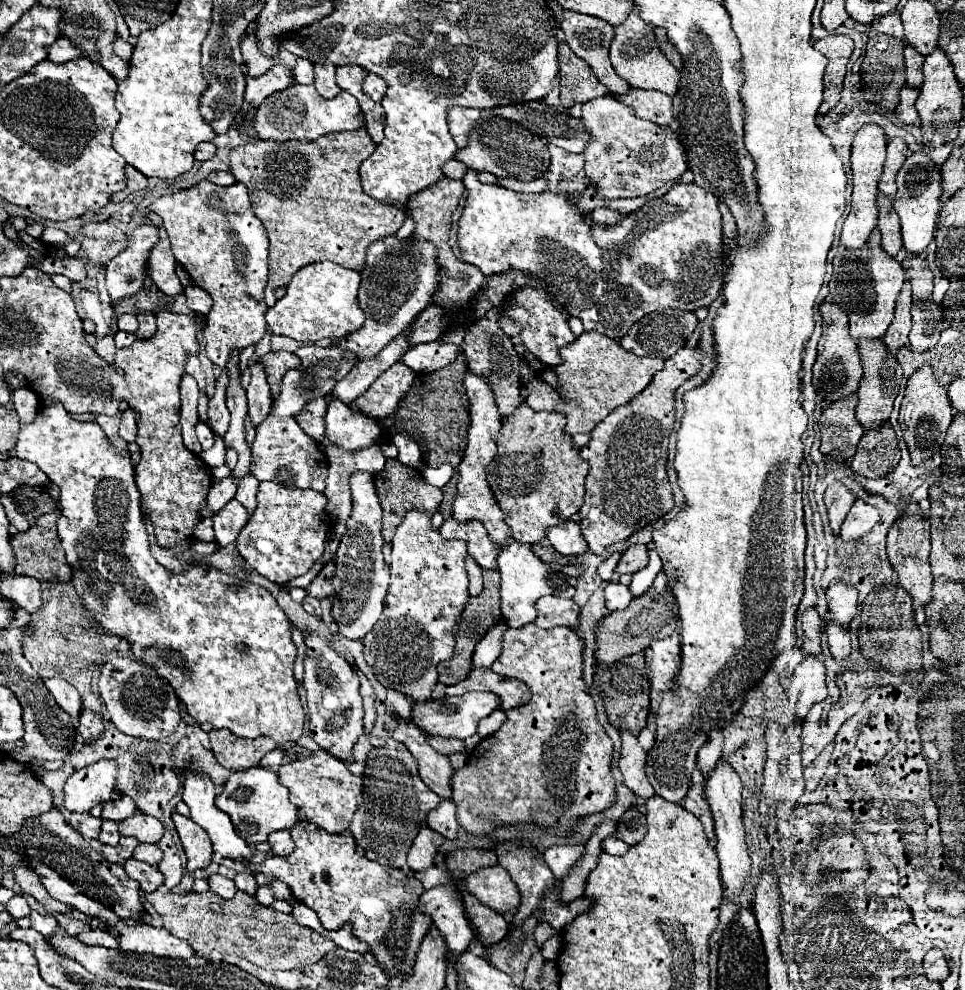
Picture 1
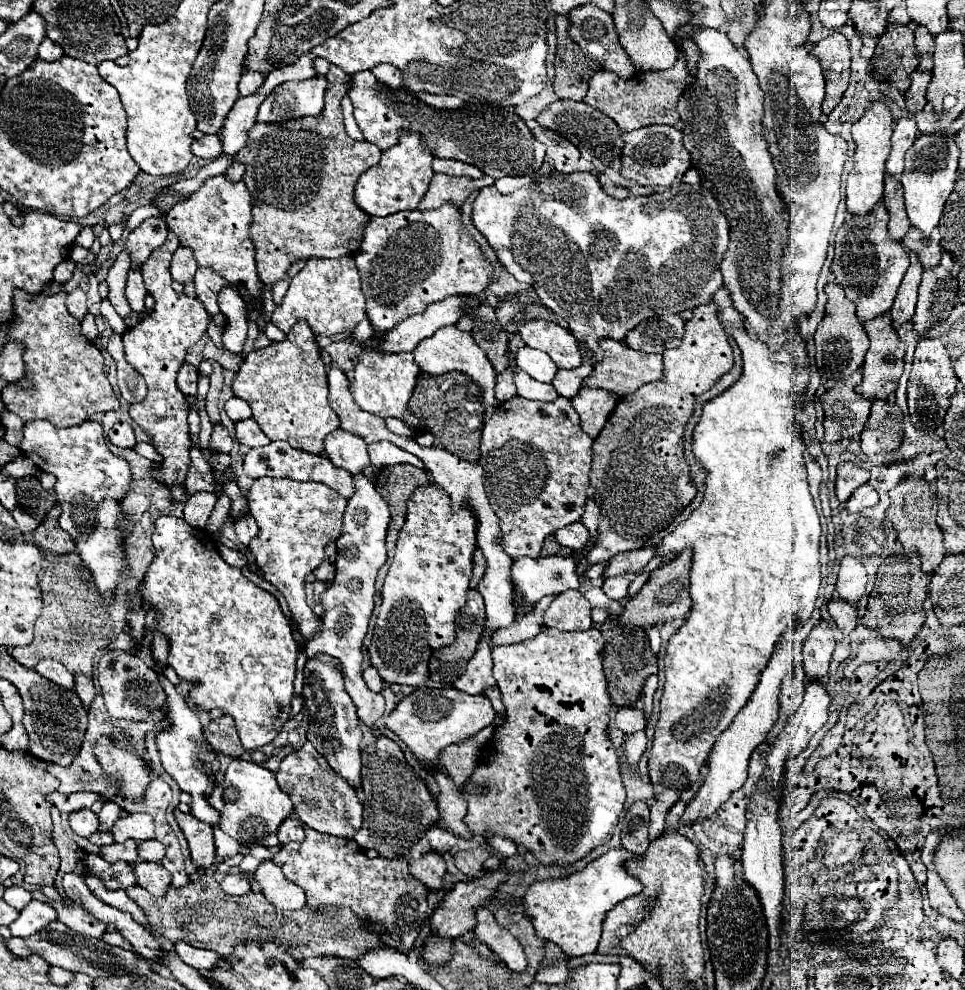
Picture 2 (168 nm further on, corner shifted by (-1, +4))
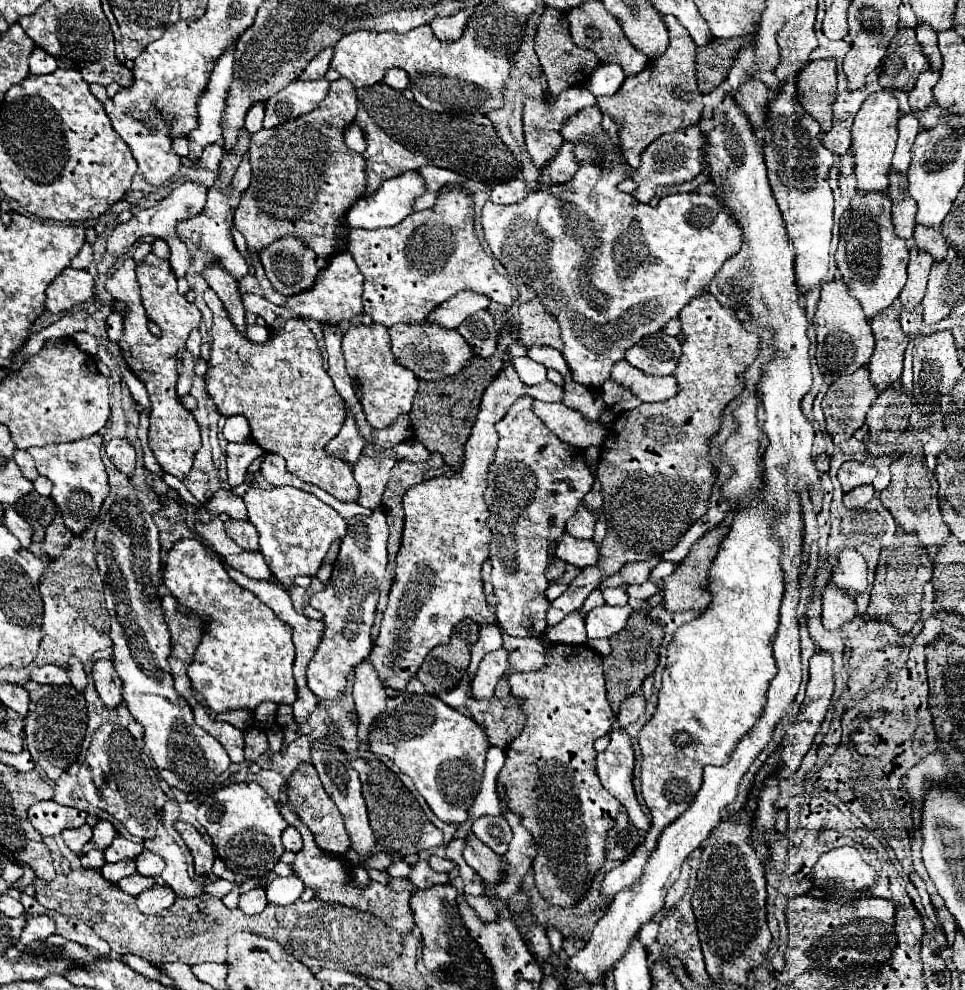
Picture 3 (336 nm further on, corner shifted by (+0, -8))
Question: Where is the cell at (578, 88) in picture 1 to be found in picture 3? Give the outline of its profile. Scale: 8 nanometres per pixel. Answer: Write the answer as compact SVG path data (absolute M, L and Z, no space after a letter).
M545 7L541 23L539 23L539 31L535 37L535 53L541 61L541 69L549 83L551 99L557 99L557 95L569 87L585 87L585 81L589 81L593 69L597 69L597 65L599 65L593 51L581 49L573 43L571 33L569 33L567 15L561 11L549 9L549 7Z

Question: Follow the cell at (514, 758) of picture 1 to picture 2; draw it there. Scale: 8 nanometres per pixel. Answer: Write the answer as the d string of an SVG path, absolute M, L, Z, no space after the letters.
M542 627L540 633L534 639L526 639L514 645L502 645L502 647L492 647L492 659L494 659L494 679L496 685L502 693L502 703L506 707L506 723L496 727L496 733L492 741L488 743L488 749L494 753L494 757L488 763L478 763L474 769L474 775L468 779L472 783L478 783L486 787L484 795L468 795L464 793L468 801L468 815L466 815L466 825L472 829L474 835L486 837L488 833L498 833L504 837L514 839L514 843L526 851L530 851L542 865L570 865L582 857L586 857L592 849L608 843L614 835L616 823L620 813L624 811L624 801L626 801L626 791L622 785L620 777L620 763L618 763L618 753L614 743L606 735L608 727L608 713L612 709L612 701L608 695L608 681L602 671L602 649L604 649L604 637L598 629L588 629L588 631L558 631L552 627Z

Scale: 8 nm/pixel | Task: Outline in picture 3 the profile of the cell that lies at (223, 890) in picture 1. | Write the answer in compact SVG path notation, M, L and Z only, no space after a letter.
M251 889L247 893L239 895L239 909L247 915L257 915L265 909L267 899L265 899L265 889Z

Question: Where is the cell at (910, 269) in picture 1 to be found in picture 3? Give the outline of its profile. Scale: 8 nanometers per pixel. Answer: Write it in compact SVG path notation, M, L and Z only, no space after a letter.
M917 225L915 233L913 233L913 239L915 239L915 245L921 251L929 251L929 255L935 261L941 261L945 257L945 253L947 253L947 243L945 243L945 237L941 235L939 227L931 229L931 227Z

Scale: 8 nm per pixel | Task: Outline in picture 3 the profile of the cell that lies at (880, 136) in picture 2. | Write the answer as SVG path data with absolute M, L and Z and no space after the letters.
M887 91L869 95L863 101L861 109L857 111L855 123L851 127L851 155L855 163L855 179L857 179L859 193L883 193L889 187L887 175L891 169L893 153L895 153L897 119L899 119L897 99Z

